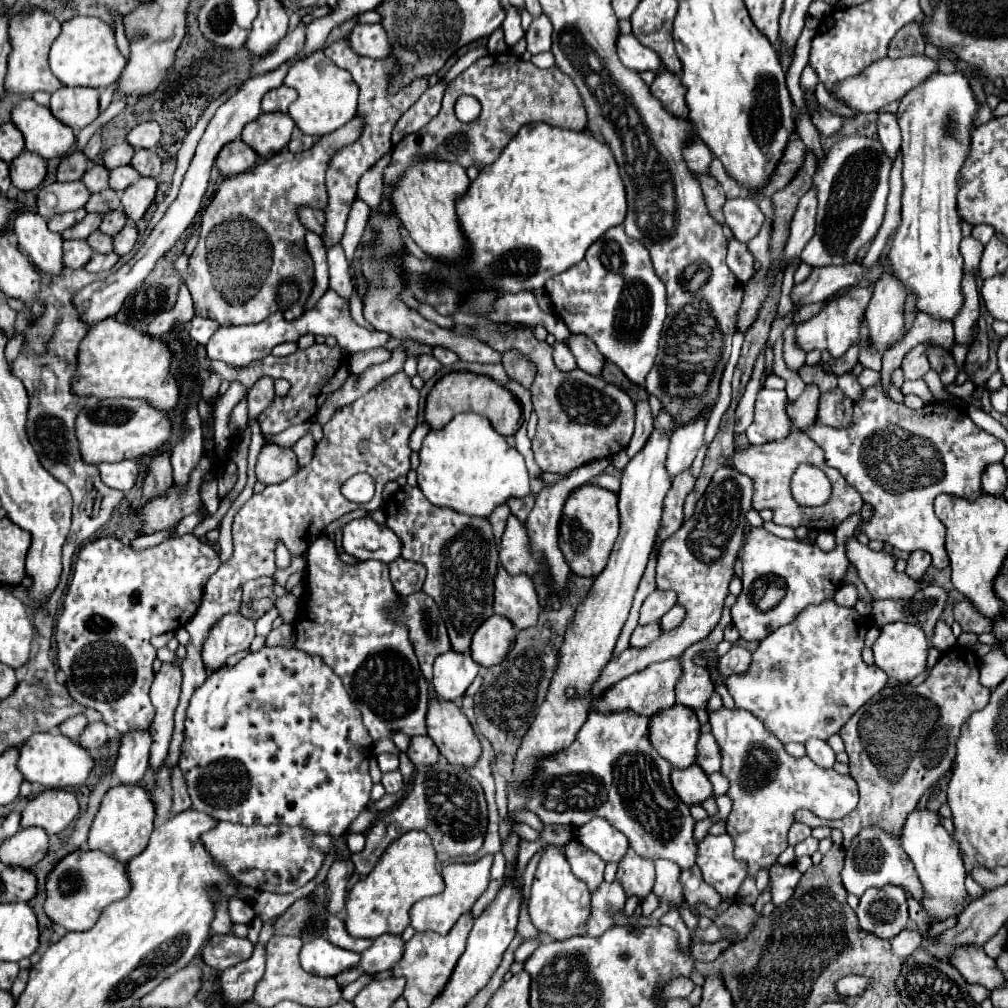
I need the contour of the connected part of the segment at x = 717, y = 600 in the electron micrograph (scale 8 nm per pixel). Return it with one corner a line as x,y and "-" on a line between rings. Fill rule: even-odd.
722,466
716,470
710,486
698,500
694,514
682,524
678,534
670,536
664,542
658,554
656,586
660,590
676,592
678,604
686,610
686,618
678,628
662,634
652,644
644,648
628,648
618,658
612,658
602,670
598,684
594,686
594,696
598,696
600,690
606,690
618,680
644,670
654,662
682,656
682,652
690,644
706,638
714,630
714,626
722,618
728,586
734,578
734,562
738,558
738,552
742,550
742,540
746,538
746,514
752,510
754,494
752,486
754,484
750,482
750,478
746,478
746,474
738,474
738,470
734,470
732,466

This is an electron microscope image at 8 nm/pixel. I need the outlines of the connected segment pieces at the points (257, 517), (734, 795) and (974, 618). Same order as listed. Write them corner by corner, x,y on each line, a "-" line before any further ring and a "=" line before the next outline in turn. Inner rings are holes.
398,372
388,380
380,382
368,394
358,398
356,402
336,410
330,422
324,424
324,438
316,444
316,452
312,462
298,470
292,478
282,484
266,486
262,492
254,494
236,514
232,526
234,538
234,554
228,562
220,564
220,568
210,576
204,600
194,618
184,626
190,634
190,642
186,646
186,658
180,662
182,670
182,694
176,708
174,734
170,740
170,750
156,772
156,784
150,792
150,800
156,808
158,820
168,820
172,816
172,770
178,766
178,754
184,738
184,718
186,706
198,686
208,678
202,662
202,646
206,642
206,634
210,634
212,626
226,614
236,614
242,602
242,586
244,582
260,576
274,576
274,550
282,540
292,556
302,556
310,548
310,544
324,534
326,526
344,514
366,508
378,510
382,504
382,490
388,482
406,476
410,470
410,434
418,422
418,390
410,384
406,372
-
366,472
376,482
376,494
368,504
346,502
342,496
342,484
354,476
=
720,708
718,712
710,714
712,734
718,742
720,754
722,754
722,776
730,780
730,788
726,796
732,800
732,812
726,820
726,832
732,836
736,848
734,856
746,862
748,876
756,876
758,870
770,868
776,864
778,856
788,848
788,830
794,824
794,812
800,808
812,810
820,818
842,818
848,812
852,812
858,804
858,790
856,782
850,776
840,776
834,770
822,770
818,768
808,756
804,758
792,758
786,754
782,742
770,734
764,724
752,716
748,710
728,710
=
962,600
962,602
954,604
954,620
962,626
964,632
976,632
976,634
992,632
990,620
986,616
978,614
968,600

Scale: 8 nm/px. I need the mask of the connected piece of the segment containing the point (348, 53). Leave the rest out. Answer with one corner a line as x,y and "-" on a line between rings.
348,36
332,42
328,48
324,48
324,54
336,66
348,70
352,74
352,78
358,82
358,86
360,86
360,98
358,98
357,115
362,120
362,134
360,134
360,138
356,142
352,142
350,146
344,146
342,150
336,150
336,154
332,156
330,164
328,164
328,170
326,170
326,188
328,188
330,200
328,200
328,208
324,210
326,212
326,232
324,232
322,240
324,240
324,246
330,248
332,244
336,244
336,242
342,240
344,224
346,224
350,206
352,206
352,202
356,198
356,188
358,188
360,176
370,166
374,166
392,148
390,136
392,136
394,125
402,114
426,92
428,78
410,80
410,84
402,86
402,90
390,92
390,82
402,70
398,58
392,58
390,56
390,58
384,58
384,60
374,60
374,58
360,56
360,54
356,54
350,48

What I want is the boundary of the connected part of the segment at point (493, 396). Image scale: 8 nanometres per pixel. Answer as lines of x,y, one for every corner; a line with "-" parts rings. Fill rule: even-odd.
452,372
452,374
442,376
426,398
426,408
424,408
426,424
432,430
436,428
440,430
456,414
464,414
464,412
476,412
476,414
486,416
490,424
494,424
494,430
498,430
498,434
502,436
514,436
522,424
522,410
520,410
518,400
508,390
498,386
492,378
476,376
470,372

